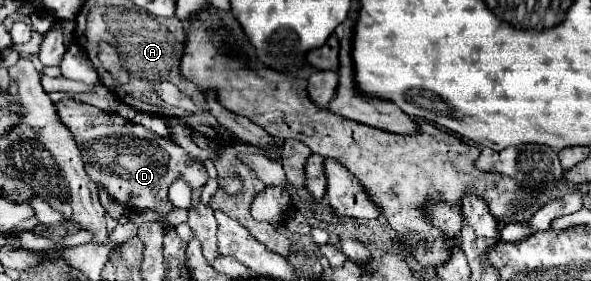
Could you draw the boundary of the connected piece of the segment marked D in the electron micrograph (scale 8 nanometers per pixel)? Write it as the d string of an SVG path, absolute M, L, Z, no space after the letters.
M72 98L56 102L56 108L60 120L76 138L88 176L96 184L104 186L108 194L128 210L154 210L166 214L172 210L168 188L178 176L184 176L192 190L202 188L208 180L206 168L200 162L192 160L184 148L176 146L168 138L156 136L144 126L138 126L114 112L102 112L96 106L76 102Z

